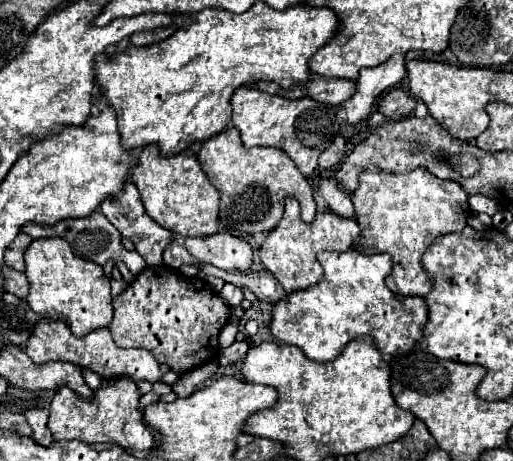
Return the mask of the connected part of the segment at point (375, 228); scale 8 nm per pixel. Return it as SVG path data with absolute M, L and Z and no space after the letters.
M369 164L359 174L359 186L353 192L353 204L355 204L355 218L361 226L361 236L353 242L353 248L361 254L379 254L387 252L393 258L393 270L387 276L387 288L391 288L393 294L399 296L425 296L431 292L431 280L427 280L427 272L423 272L421 258L425 248L441 234L447 232L459 232L467 226L467 194L463 188L451 180L439 180L431 176L425 168L417 168L413 172L395 174L389 170L381 170L373 164Z

